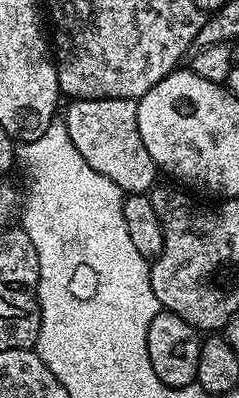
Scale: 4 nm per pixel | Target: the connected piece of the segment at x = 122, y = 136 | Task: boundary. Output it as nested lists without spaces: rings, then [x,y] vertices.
[[[74,99],[68,104],[70,107],[66,109],[65,115],[63,111],[63,121],[67,125],[67,133],[71,133],[71,142],[75,144],[75,149],[79,149],[79,153],[83,153],[83,157],[87,161],[87,165],[91,165],[91,169],[95,169],[99,173],[103,173],[103,177],[107,177],[111,181],[115,181],[115,185],[121,188],[125,193],[145,193],[150,190],[158,182],[159,168],[157,162],[151,157],[151,153],[147,153],[147,145],[143,145],[143,137],[139,137],[139,125],[137,124],[137,104],[132,99]]]

